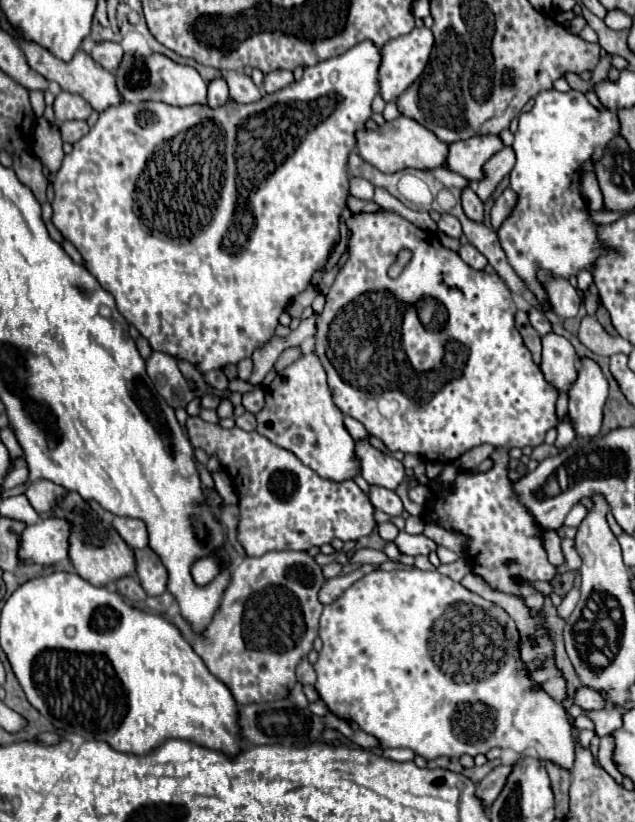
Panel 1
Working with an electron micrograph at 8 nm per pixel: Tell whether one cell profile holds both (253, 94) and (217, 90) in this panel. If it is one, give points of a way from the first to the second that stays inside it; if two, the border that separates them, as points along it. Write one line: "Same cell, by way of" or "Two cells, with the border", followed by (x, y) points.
Two cells, with the border (224, 76), (229, 88), (229, 95), (231, 99)

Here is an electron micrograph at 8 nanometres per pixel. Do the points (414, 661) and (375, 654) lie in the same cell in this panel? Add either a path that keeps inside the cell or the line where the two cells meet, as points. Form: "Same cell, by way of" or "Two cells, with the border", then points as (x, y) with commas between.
Same cell, by way of (394, 659)

